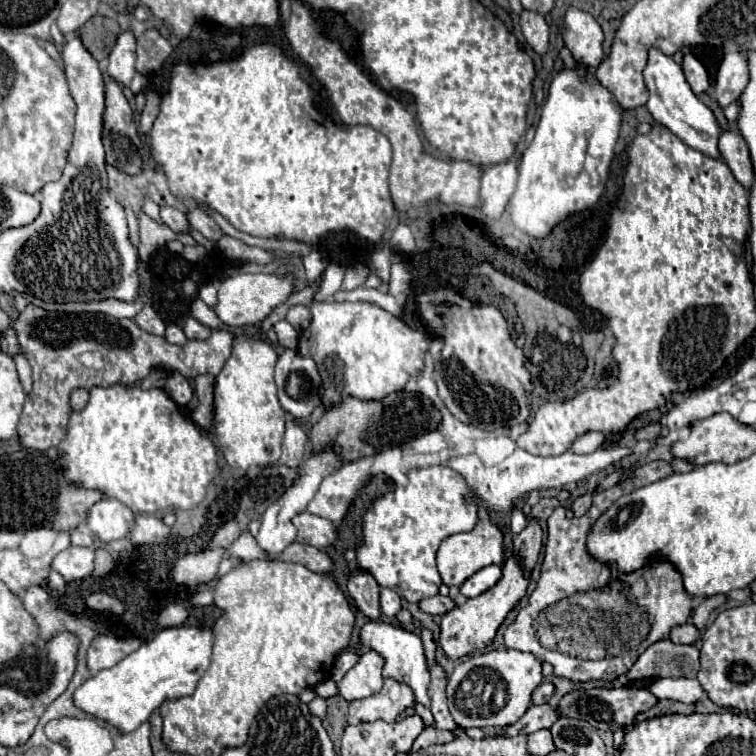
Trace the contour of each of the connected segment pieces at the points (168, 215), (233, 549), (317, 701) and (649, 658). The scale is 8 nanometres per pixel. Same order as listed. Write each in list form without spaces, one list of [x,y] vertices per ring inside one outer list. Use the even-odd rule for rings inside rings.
[[[161,207],[161,219],[165,221],[167,227],[171,227],[177,233],[189,233],[189,229],[191,229],[191,225],[187,221],[187,215],[183,211],[179,211],[179,209]]]
[[[243,531],[241,537],[235,539],[235,543],[229,547],[229,553],[235,555],[235,557],[241,557],[241,559],[245,559],[245,561],[251,561],[251,559],[273,561],[273,559],[269,557],[269,553],[259,547],[259,543],[255,541],[255,537],[253,537],[249,531]]]
[[[315,695],[315,699],[309,703],[309,711],[319,717],[319,719],[325,719],[327,717],[327,703],[321,695]]]
[[[673,641],[653,643],[627,671],[629,679],[697,677],[699,649],[695,645],[675,645]]]

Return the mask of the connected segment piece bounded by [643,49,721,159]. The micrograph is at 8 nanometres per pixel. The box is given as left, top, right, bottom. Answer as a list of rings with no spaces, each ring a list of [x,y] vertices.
[[[657,49],[649,51],[649,63],[643,71],[645,75],[645,85],[649,89],[649,101],[647,109],[651,111],[653,119],[661,125],[665,125],[669,131],[673,131],[685,145],[691,149],[697,149],[713,159],[719,159],[719,137],[721,137],[721,127],[713,115],[713,111],[691,91],[691,85],[687,83],[683,69],[667,55],[663,55]]]

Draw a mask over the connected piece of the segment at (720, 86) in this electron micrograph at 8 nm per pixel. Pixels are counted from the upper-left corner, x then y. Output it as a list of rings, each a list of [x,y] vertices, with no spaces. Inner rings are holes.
[[[741,47],[735,53],[727,53],[719,65],[717,81],[713,85],[713,97],[719,101],[721,107],[737,101],[743,89],[749,83],[749,61],[747,49]]]

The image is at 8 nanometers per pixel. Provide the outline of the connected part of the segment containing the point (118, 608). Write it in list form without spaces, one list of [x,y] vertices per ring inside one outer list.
[[[103,591],[89,595],[87,597],[87,607],[97,609],[97,611],[111,611],[111,613],[117,613],[117,615],[121,615],[125,610],[123,603],[119,599],[115,599],[113,595],[107,595]]]

